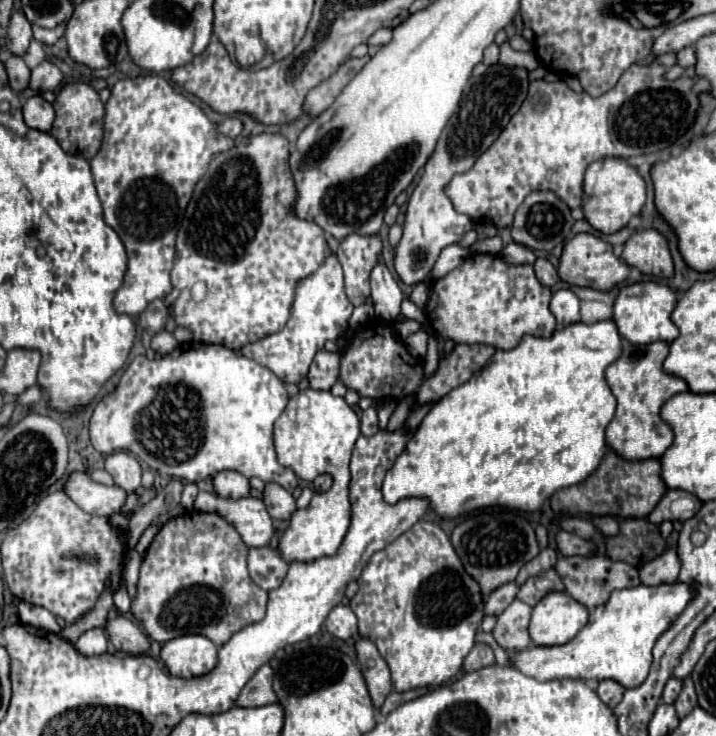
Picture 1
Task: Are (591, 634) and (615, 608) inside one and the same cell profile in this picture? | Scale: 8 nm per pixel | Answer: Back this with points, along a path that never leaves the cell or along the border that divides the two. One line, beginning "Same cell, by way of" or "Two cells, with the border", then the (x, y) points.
Same cell, by way of (606, 618)

